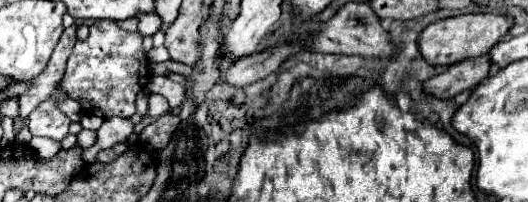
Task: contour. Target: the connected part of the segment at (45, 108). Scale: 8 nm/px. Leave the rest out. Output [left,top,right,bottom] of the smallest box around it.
[28,85,70,141]

